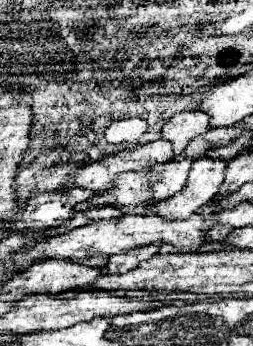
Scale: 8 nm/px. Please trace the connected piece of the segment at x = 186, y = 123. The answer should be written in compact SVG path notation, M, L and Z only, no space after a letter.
M180 112L180 114L174 114L164 124L162 138L172 142L174 156L178 156L194 136L204 134L208 130L210 130L210 126L208 126L208 118L204 118L204 114L200 114L200 112Z

